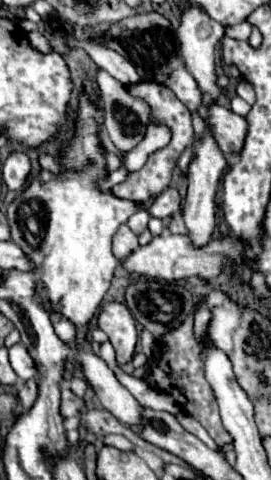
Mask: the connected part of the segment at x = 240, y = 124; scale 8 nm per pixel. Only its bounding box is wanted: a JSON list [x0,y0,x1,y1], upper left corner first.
[199,104,247,154]

